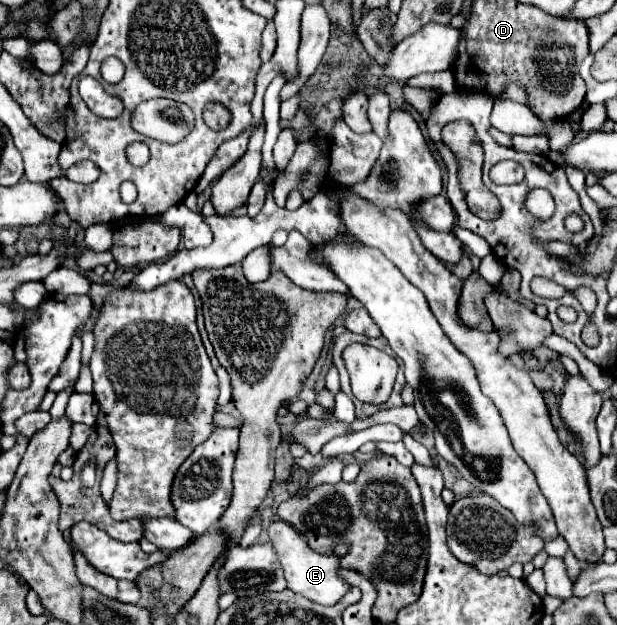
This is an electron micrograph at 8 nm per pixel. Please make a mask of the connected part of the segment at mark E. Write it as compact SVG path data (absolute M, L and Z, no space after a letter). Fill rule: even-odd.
M274 521L268 527L268 537L274 543L274 551L280 559L280 565L282 565L282 571L284 571L284 577L286 577L286 583L288 583L290 591L300 593L306 599L322 603L322 605L334 605L350 589L350 585L344 583L336 573L338 567L340 567L338 559L312 551L308 547L304 535L300 535L300 531L296 531L292 525L288 525L284 521Z

